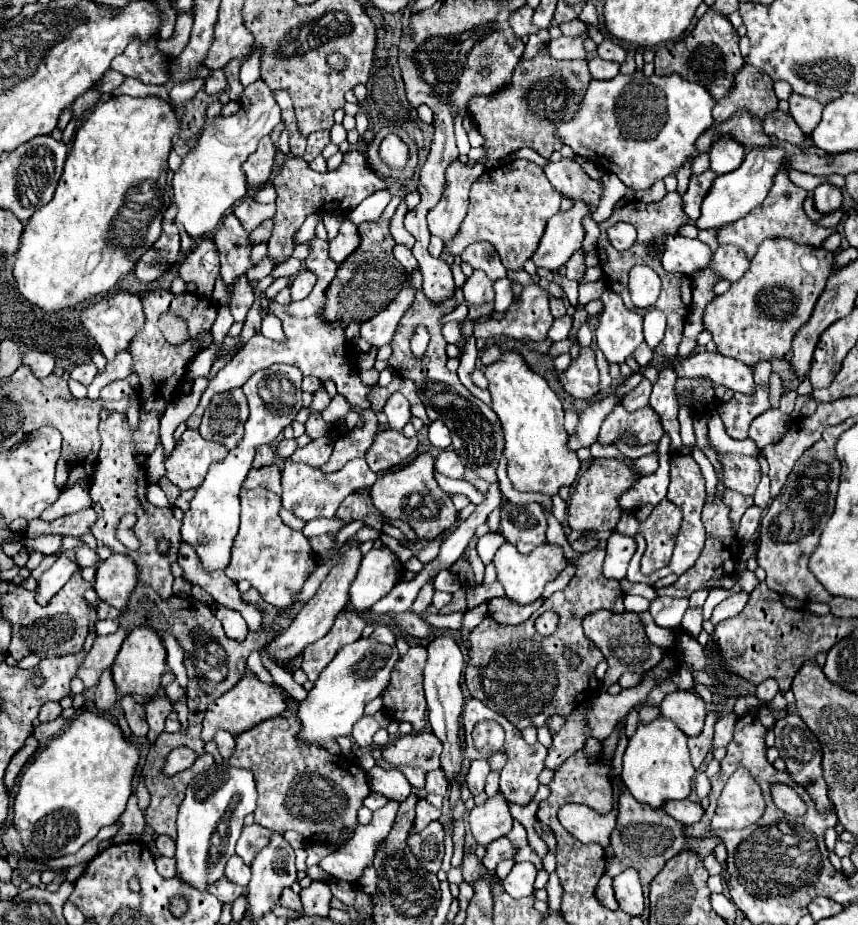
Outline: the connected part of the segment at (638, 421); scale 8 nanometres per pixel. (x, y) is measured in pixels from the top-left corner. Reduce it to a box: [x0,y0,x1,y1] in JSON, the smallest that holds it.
[599,406,663,446]

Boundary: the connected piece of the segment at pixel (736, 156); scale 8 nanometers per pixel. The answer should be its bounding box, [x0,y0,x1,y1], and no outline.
[709,138,745,174]

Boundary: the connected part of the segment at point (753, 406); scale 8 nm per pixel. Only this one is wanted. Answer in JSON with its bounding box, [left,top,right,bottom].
[719,386,769,440]

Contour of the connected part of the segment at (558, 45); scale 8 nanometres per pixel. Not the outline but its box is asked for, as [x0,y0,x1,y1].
[549,36,585,60]

